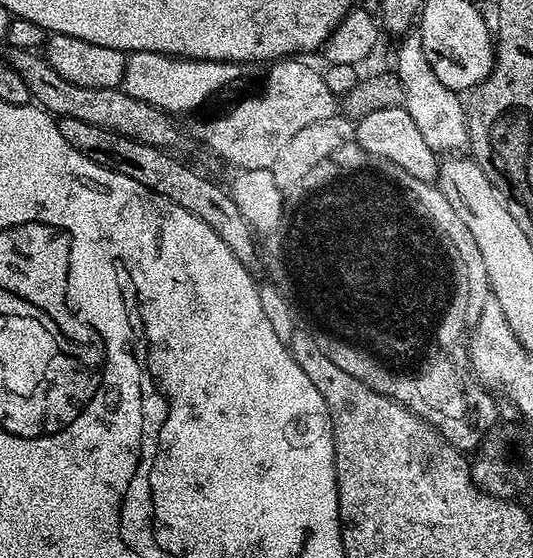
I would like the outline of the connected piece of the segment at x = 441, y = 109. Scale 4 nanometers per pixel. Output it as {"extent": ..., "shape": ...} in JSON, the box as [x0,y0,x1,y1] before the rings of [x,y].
{"extent":[394,33,468,153],"shape":[[[409,33],[403,36],[400,52],[396,55],[394,74],[404,86],[404,105],[414,117],[414,125],[418,125],[426,145],[437,153],[460,153],[468,147],[468,113],[466,103],[457,92],[452,91],[438,77],[434,77],[434,69],[430,69],[430,61],[426,61],[426,53],[420,44],[420,36]]]}

